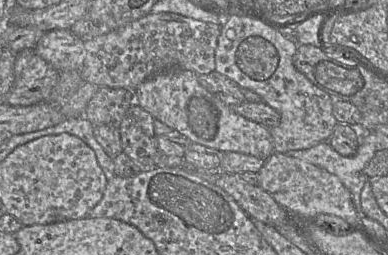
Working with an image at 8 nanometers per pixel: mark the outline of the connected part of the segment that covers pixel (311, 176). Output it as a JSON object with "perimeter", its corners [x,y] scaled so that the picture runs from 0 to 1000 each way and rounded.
{"perimeter":[[[706,596],[680,635],[665,682],[665,725],[786,894],[799,898],[820,843],[851,839],[881,855],[910,894],[925,894],[936,918],[905,757],[866,686],[799,635],[719,596]]]}

